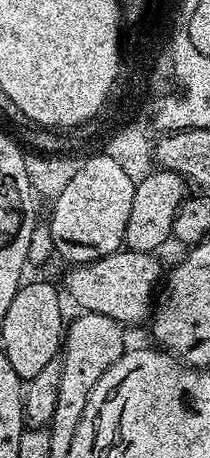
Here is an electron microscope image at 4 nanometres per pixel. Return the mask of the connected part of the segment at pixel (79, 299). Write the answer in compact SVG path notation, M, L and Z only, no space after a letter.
M121 249L93 263L73 266L64 279L63 290L80 306L81 312L102 313L114 321L131 325L149 318L154 307L154 296L162 283L160 263L155 254L147 251Z

